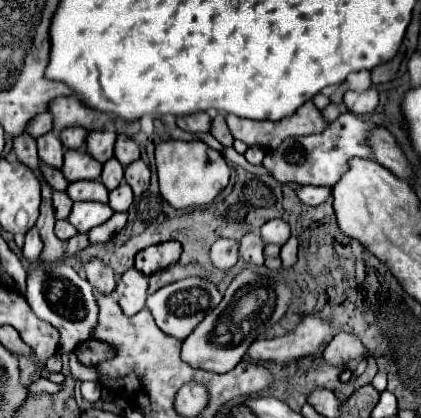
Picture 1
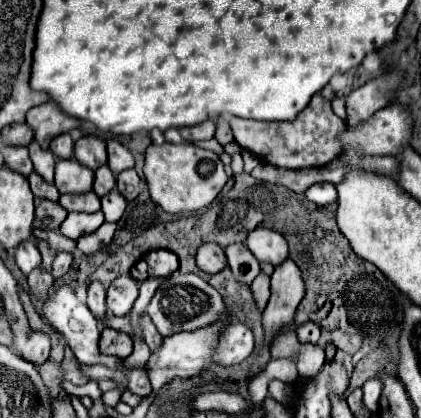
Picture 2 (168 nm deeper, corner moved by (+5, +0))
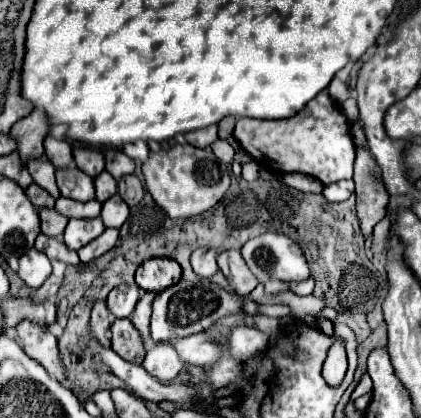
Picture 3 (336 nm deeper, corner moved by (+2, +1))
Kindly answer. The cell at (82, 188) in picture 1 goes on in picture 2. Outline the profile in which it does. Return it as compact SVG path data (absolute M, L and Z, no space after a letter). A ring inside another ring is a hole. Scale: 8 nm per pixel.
M94 192L88 194L62 194L58 204L66 208L68 212L98 212L100 210L100 198Z

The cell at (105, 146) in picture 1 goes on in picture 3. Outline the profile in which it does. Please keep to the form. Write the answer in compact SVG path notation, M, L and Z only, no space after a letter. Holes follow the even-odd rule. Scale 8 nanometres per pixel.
M79 145L79 147L75 147L73 155L77 161L77 167L81 167L81 171L85 171L91 177L97 177L105 169L105 157L99 149Z

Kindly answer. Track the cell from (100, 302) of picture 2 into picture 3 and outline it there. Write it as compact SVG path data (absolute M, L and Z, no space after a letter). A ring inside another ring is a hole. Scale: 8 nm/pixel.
M95 301L93 303L93 311L91 311L91 327L95 331L95 337L99 339L99 343L103 347L109 347L109 339L111 339L111 323L109 323L109 309L105 305L105 301Z

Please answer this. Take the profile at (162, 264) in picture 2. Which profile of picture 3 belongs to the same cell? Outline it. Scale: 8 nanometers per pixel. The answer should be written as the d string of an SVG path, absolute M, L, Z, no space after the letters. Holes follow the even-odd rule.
M155 257L145 261L135 275L135 281L145 291L163 291L167 285L177 283L181 277L181 265L169 257Z

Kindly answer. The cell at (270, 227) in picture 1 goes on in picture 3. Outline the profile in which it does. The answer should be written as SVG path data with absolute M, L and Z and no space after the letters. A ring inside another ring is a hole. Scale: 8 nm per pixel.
M263 233L241 247L245 263L259 283L267 279L303 281L309 277L307 261L301 247L281 233Z

